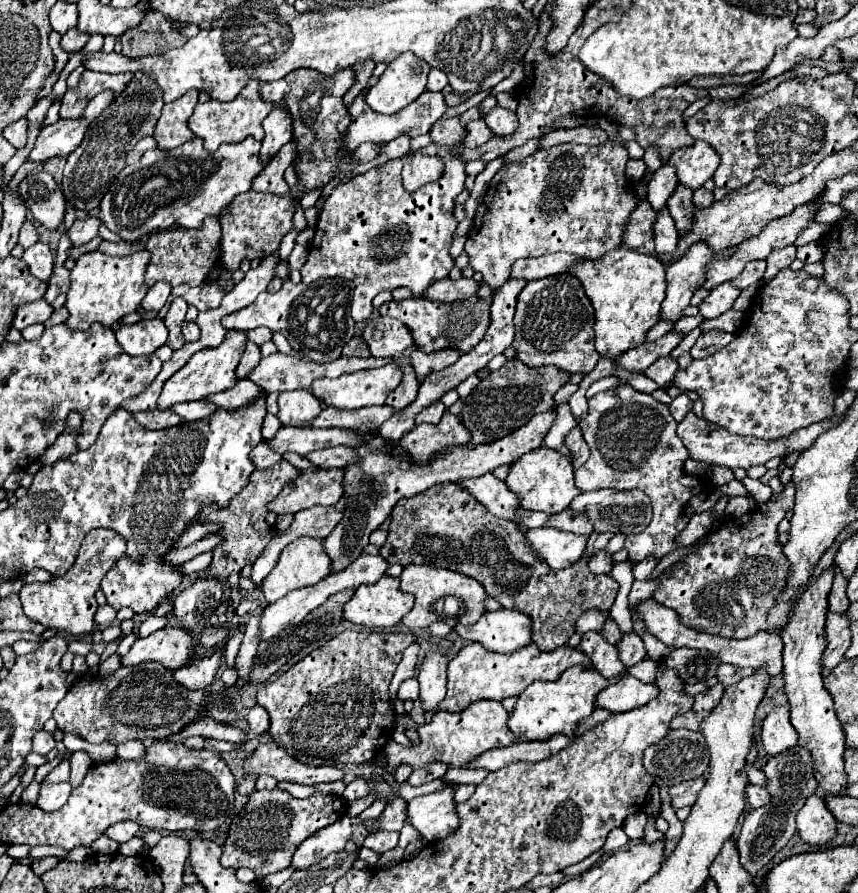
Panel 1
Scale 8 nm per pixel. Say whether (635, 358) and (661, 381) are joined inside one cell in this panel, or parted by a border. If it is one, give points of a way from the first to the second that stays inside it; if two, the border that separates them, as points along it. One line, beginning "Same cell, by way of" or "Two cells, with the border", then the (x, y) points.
Two cells, with the border (643, 373), (644, 371), (646, 371), (646, 369), (649, 369), (658, 359), (661, 359), (665, 356), (669, 356)

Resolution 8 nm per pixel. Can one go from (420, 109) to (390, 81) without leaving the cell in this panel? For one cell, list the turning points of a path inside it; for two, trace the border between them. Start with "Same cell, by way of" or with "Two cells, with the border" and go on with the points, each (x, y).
Two cells, with the border (365, 98), (366, 103), (375, 112), (392, 115), (405, 109), (406, 105), (415, 101), (426, 90)

